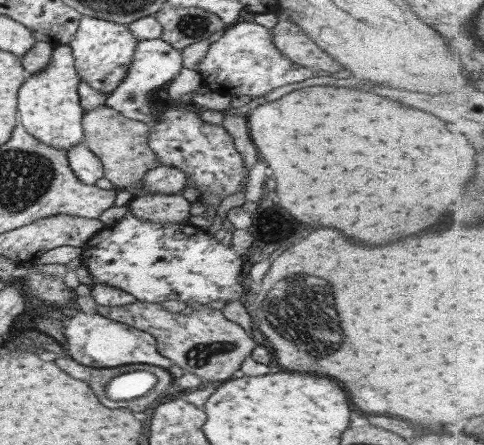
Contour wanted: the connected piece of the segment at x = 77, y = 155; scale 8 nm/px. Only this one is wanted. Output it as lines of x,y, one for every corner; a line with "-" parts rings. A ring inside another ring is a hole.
84,142
72,145
65,153
68,166
81,183
94,185
103,176
101,162
86,148

